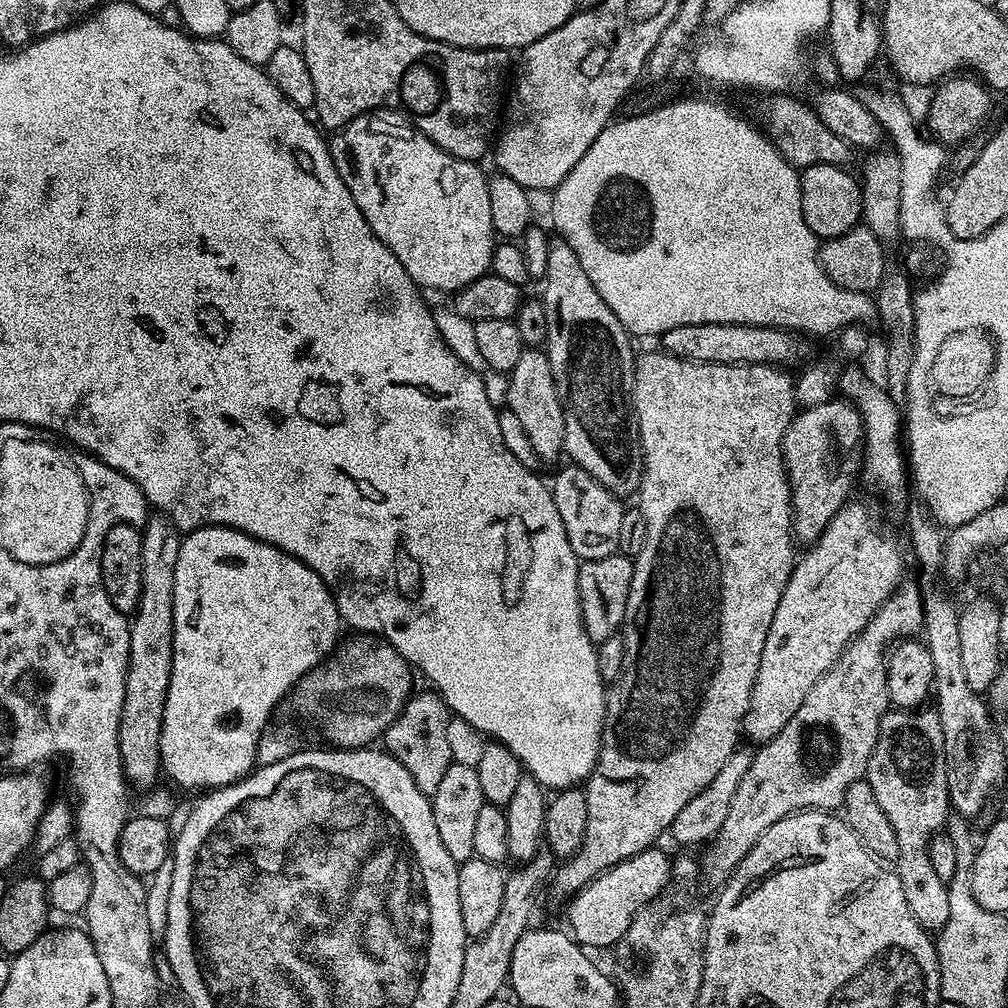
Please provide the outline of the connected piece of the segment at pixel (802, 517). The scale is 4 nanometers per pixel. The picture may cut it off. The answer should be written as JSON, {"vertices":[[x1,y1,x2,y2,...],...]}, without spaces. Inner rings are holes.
{"vertices":[[831,398,813,409,797,411,784,435,784,470,792,492,792,534,804,546,815,544,830,518,849,503,852,479,862,472,864,421,854,405,840,400]]}

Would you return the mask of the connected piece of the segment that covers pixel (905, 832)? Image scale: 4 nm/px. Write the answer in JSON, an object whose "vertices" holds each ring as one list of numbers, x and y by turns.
{"vertices":[[889,710,881,716,880,733,870,754,866,778,870,782,870,790,874,790,874,798,878,798,878,806,882,806,890,826,894,826,894,835,898,837,898,858,894,861,894,871,902,882,902,894,906,894,910,914,925,932,938,934,946,926,946,918,950,918,950,894,947,883,938,878,934,865,930,863,930,842,947,825,950,801,940,715,934,710,924,711]]}

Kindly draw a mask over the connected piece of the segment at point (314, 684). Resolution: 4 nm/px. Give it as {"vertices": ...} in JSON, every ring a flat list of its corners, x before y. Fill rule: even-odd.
{"vertices":[[356,634,353,637,353,640,345,639,327,660,310,669,290,693,290,701,292,700,292,708,296,711,297,718,316,728,322,739,329,740,332,743,329,745,340,750,366,748,379,741,414,692,414,669,411,664,406,663,402,654,398,654,398,650,394,650,392,644,375,634]]}

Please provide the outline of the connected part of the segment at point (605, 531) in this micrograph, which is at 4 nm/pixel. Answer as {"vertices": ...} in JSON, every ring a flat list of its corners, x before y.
{"vertices":[[567,466,556,476,556,481,551,481,554,506,558,506,558,514,562,518,562,526,566,526,566,538,574,550,574,554,581,560,597,560,607,556,617,555,618,529,622,527,622,514,626,511,625,505,610,490,606,490,597,480,590,478,586,470,575,466]]}

